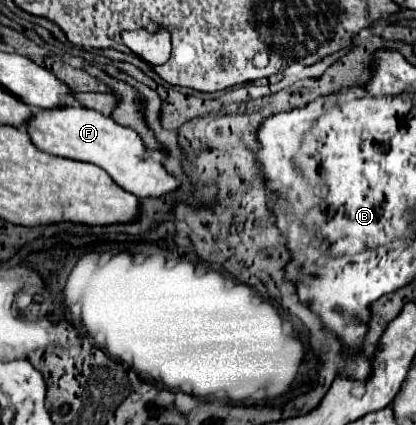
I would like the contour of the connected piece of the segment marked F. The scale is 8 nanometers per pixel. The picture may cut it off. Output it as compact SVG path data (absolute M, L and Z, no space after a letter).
M62 107L50 111L38 111L28 121L28 133L32 143L44 153L56 157L68 157L74 161L84 161L104 169L122 189L134 193L140 199L160 199L170 191L180 189L180 181L172 177L162 163L150 163L146 155L146 145L140 135L128 127L118 125L114 119L104 117L98 111L86 107Z

